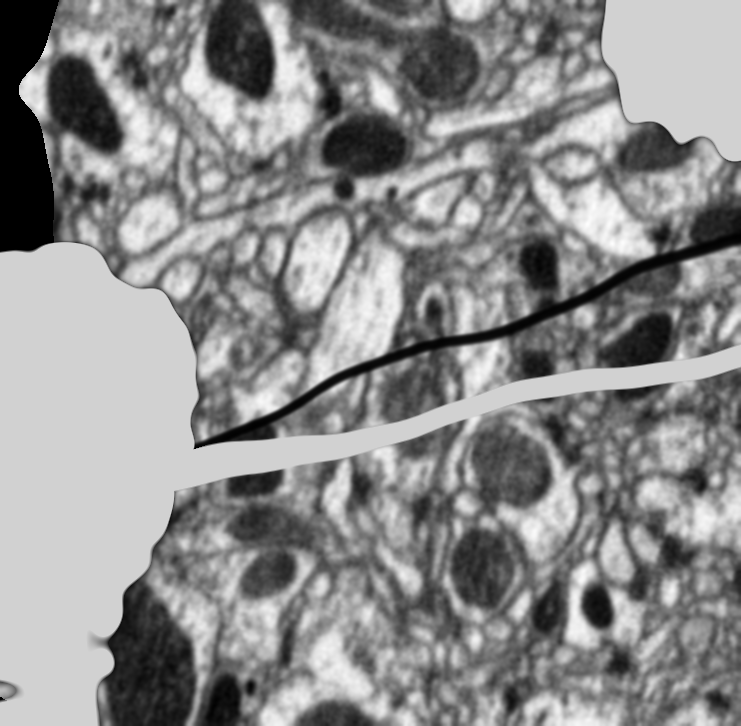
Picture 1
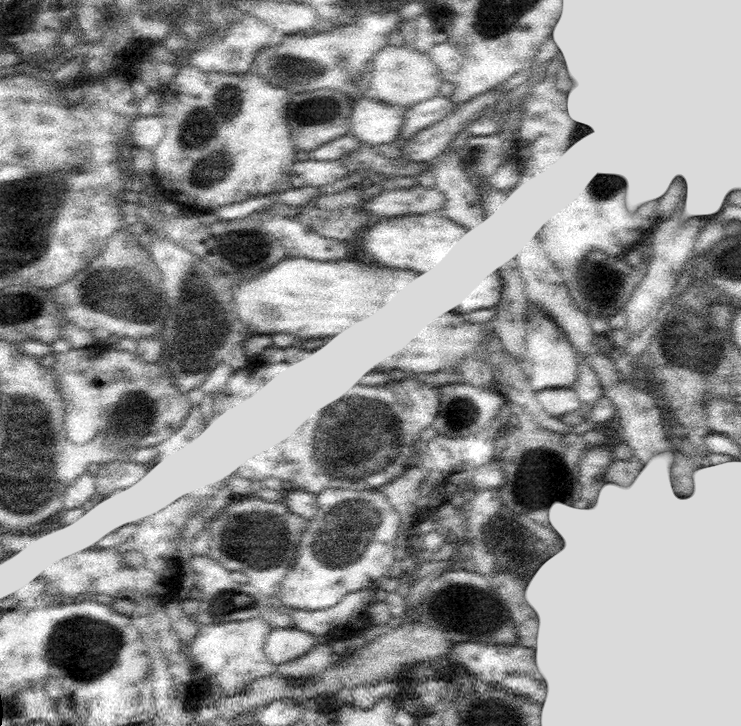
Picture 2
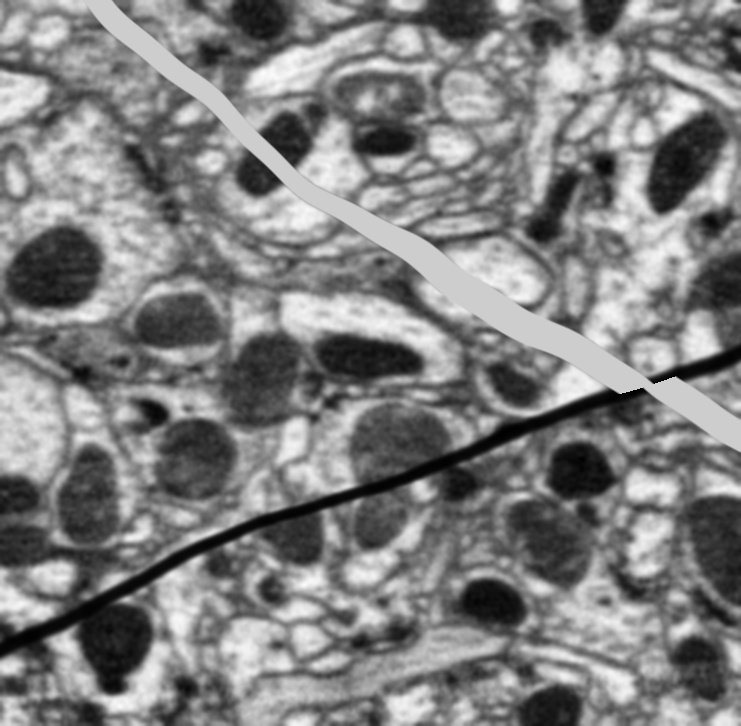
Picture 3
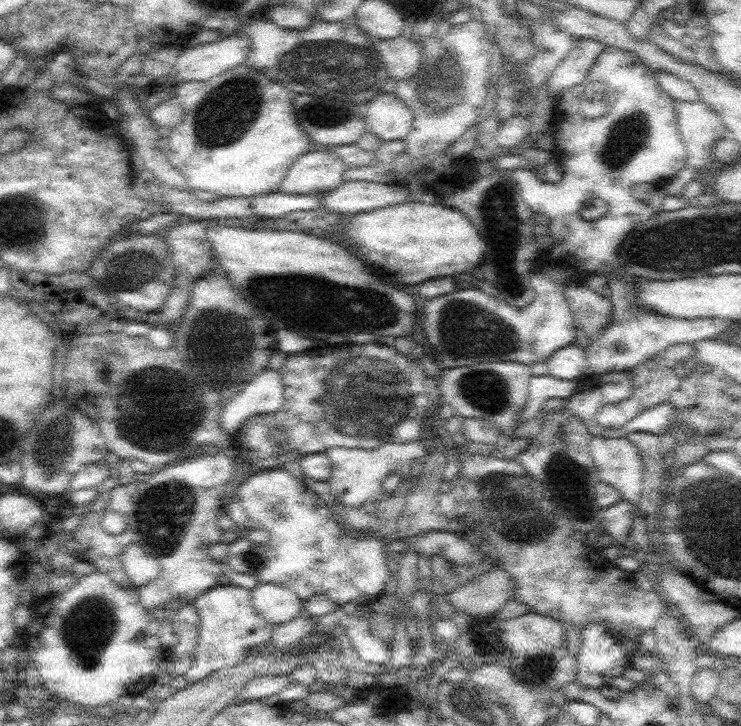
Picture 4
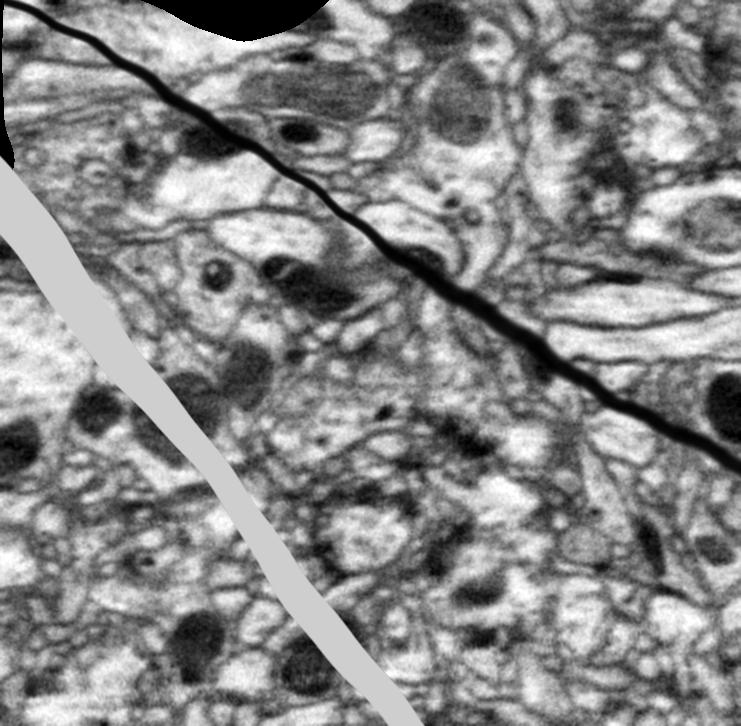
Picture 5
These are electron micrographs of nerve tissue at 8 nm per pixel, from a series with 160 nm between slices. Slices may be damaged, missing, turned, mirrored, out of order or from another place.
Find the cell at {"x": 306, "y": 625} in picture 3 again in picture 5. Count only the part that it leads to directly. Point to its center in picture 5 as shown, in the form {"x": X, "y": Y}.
{"x": 263, "y": 617}

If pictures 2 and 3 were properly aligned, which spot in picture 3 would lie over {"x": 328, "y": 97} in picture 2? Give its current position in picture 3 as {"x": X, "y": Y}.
{"x": 418, "y": 120}

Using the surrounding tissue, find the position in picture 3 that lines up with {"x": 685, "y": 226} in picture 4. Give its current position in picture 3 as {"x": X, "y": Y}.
{"x": 734, "y": 263}

